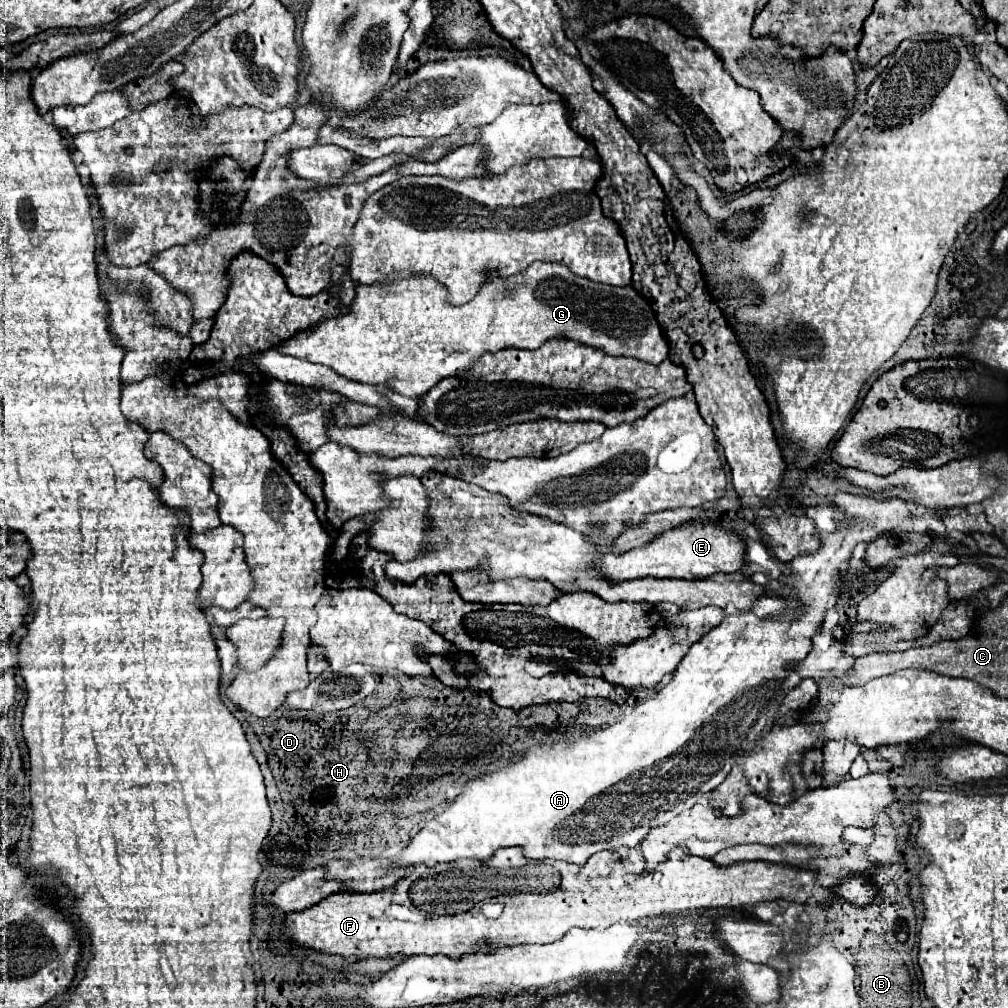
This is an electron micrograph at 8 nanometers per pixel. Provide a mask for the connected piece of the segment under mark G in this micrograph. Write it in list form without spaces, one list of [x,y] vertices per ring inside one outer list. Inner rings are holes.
[[[536,261],[526,271],[516,273],[506,279],[490,279],[480,285],[476,297],[460,307],[448,303],[448,291],[442,283],[436,283],[430,275],[408,275],[394,277],[384,283],[354,287],[354,299],[348,305],[348,313],[322,319],[312,331],[296,331],[294,337],[278,343],[274,349],[306,359],[310,363],[326,365],[336,373],[368,383],[384,385],[404,397],[426,395],[440,379],[462,375],[472,363],[476,363],[484,353],[496,353],[500,349],[538,349],[550,339],[572,339],[588,347],[600,349],[606,355],[634,357],[648,363],[662,363],[668,357],[668,343],[662,337],[660,325],[650,303],[634,287],[612,287],[604,283],[594,283],[584,277],[572,275],[572,271],[560,263]]]

